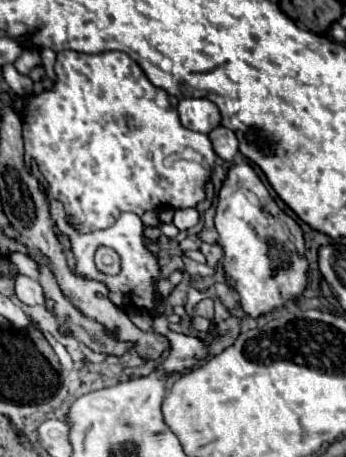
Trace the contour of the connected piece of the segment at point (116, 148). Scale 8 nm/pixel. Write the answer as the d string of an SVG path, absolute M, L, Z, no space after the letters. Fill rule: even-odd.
M61 51L57 53L55 73L59 77L55 87L37 97L29 97L25 105L23 141L25 153L37 161L37 167L49 185L49 195L63 203L69 225L75 231L91 233L107 229L125 211L143 215L145 211L159 211L161 205L185 209L195 207L205 199L205 181L209 181L217 161L209 137L189 131L179 123L179 99L155 87L127 53L107 51L85 55ZM185 147L201 153L205 163L171 159L173 153L181 153Z

